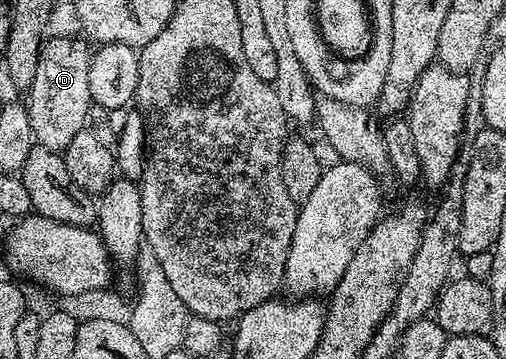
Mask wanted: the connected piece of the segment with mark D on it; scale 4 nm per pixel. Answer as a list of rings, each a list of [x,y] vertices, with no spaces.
[[[61,35],[58,39],[46,38],[35,81],[27,92],[27,110],[36,146],[58,153],[64,153],[71,141],[75,141],[75,133],[86,130],[89,110],[95,107],[91,97],[93,51],[90,44],[81,39],[72,39],[69,35]]]

